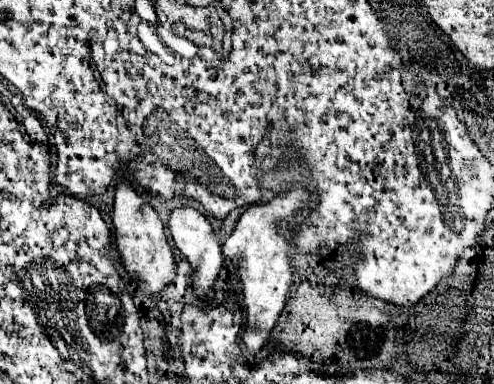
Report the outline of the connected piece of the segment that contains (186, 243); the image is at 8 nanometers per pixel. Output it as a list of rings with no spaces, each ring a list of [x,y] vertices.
[[[177,207],[171,211],[169,215],[169,229],[171,229],[171,235],[173,235],[173,241],[175,241],[175,247],[179,249],[179,253],[191,263],[193,267],[193,287],[197,291],[197,295],[201,297],[211,297],[213,293],[213,285],[215,285],[215,279],[223,267],[223,251],[221,251],[221,245],[219,245],[219,239],[211,227],[211,223],[207,221],[207,217],[203,213],[199,213],[197,209],[193,207]]]

